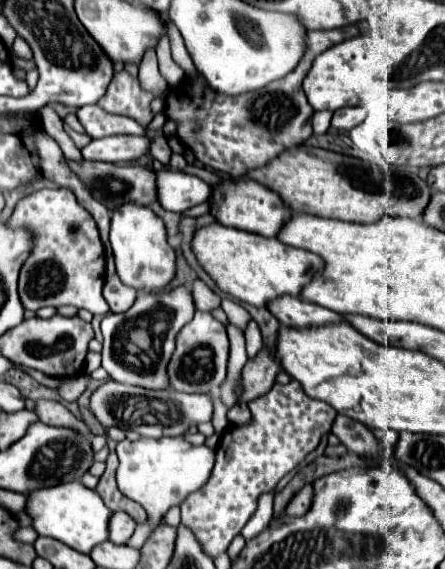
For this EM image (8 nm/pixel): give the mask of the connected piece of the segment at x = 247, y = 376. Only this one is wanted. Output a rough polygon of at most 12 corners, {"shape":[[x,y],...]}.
{"shape":[[267,349],[241,371],[241,403],[263,397],[281,371]]}

